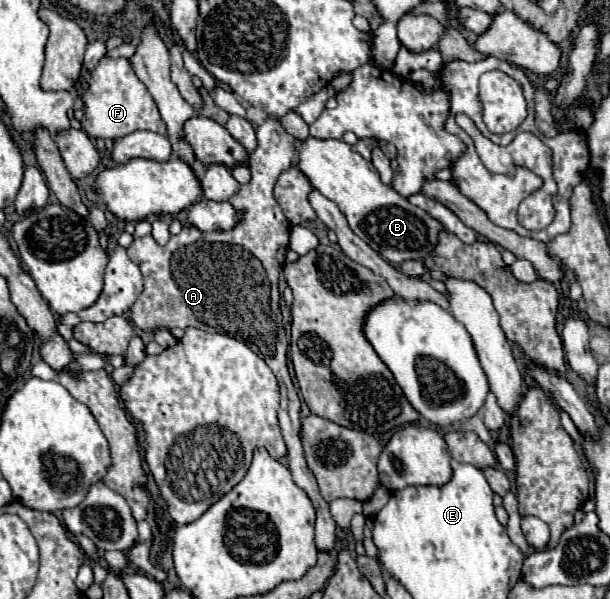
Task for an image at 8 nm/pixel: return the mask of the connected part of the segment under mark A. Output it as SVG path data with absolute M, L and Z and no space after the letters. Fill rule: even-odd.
M267 118L265 124L257 128L259 146L249 156L251 180L243 184L229 202L243 210L243 218L229 232L201 232L197 228L183 228L177 236L171 236L165 246L159 246L153 236L135 238L127 248L127 256L135 262L145 278L145 290L131 308L131 322L139 330L157 328L199 328L205 332L227 334L243 344L247 344L255 354L259 354L267 366L277 376L281 386L281 406L279 424L283 438L287 442L289 470L299 488L305 490L309 500L317 510L315 522L315 546L321 552L331 552L335 546L335 522L329 514L329 504L321 498L315 476L311 474L299 440L301 424L289 414L289 398L297 400L295 388L287 372L287 334L283 328L281 308L279 308L279 274L285 266L285 254L289 246L291 222L285 218L277 200L273 198L273 188L281 172L285 172L293 160L297 160L297 140L287 134L277 118Z

